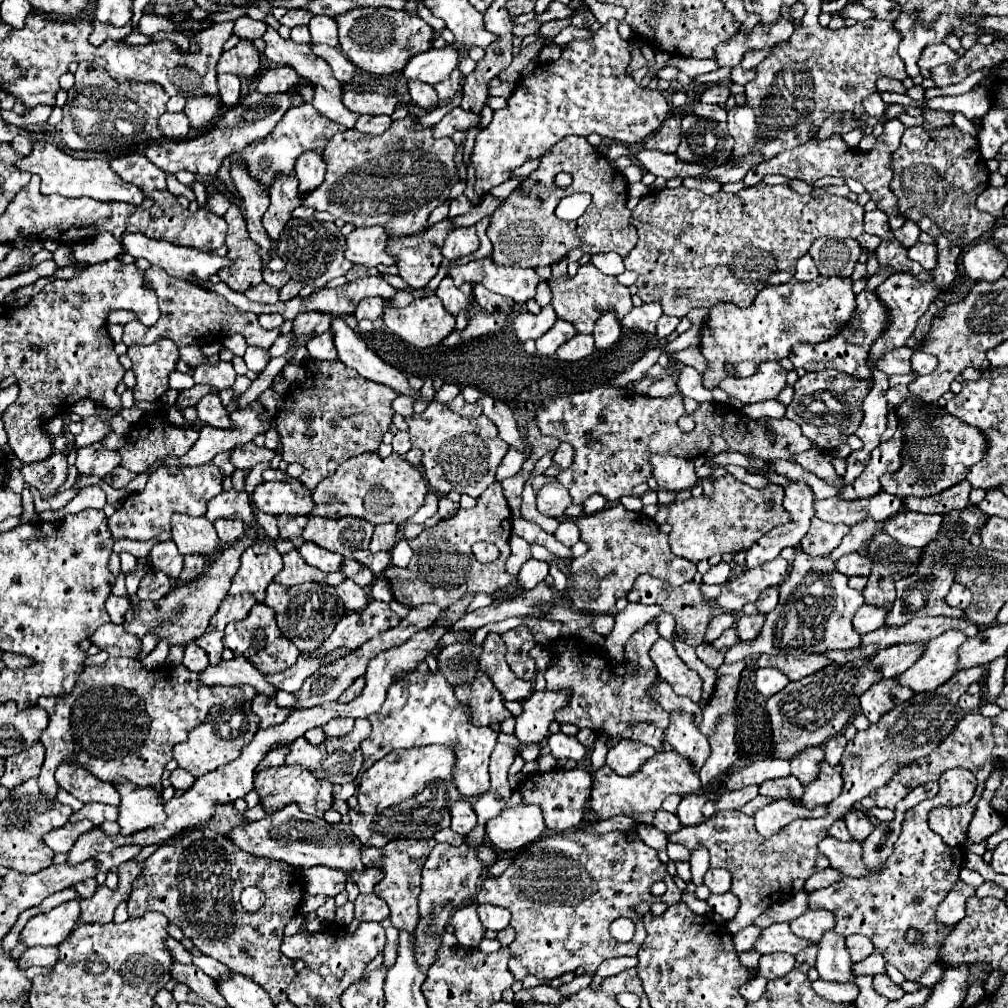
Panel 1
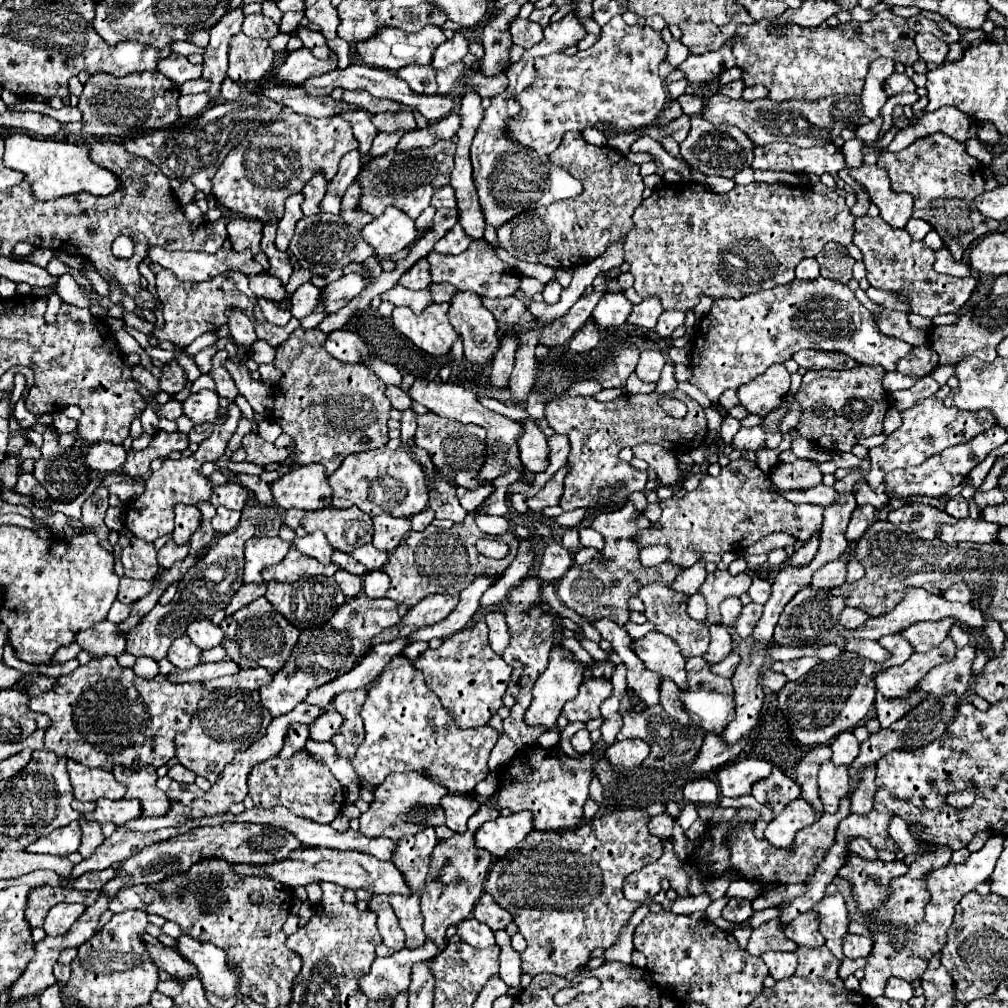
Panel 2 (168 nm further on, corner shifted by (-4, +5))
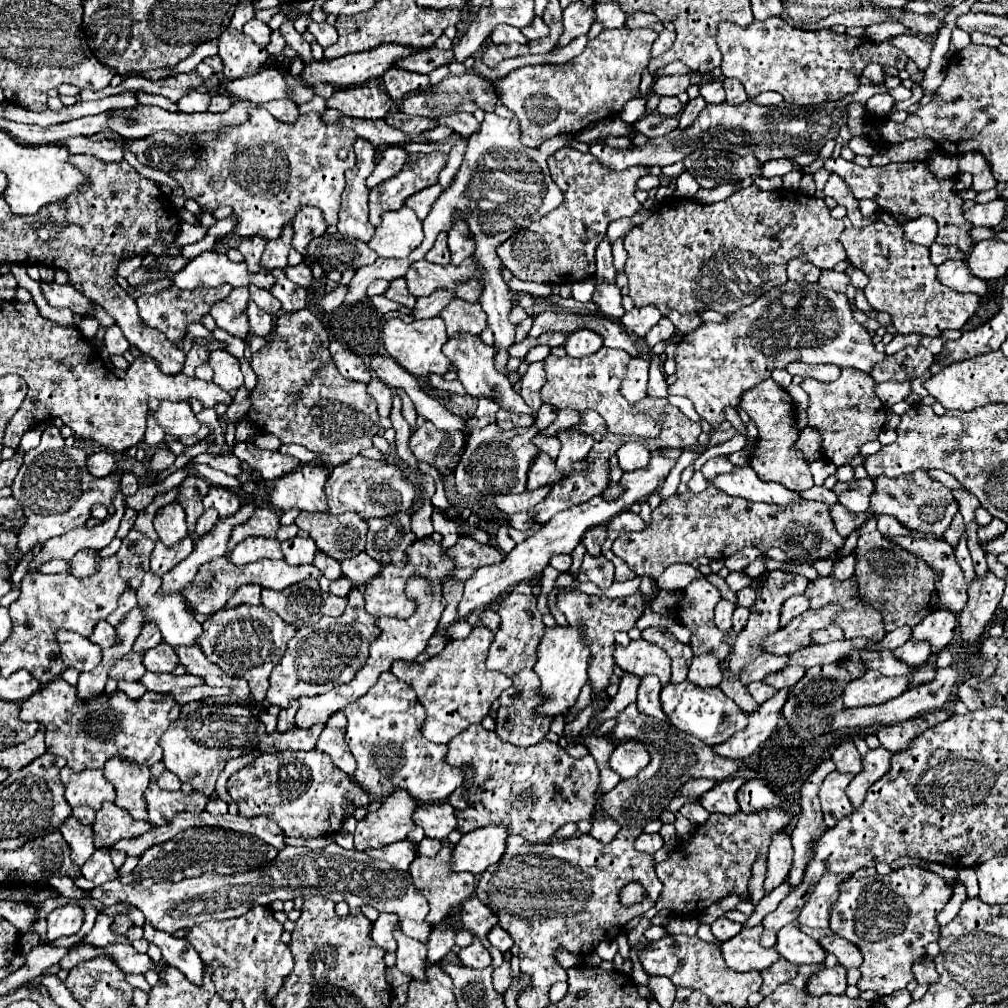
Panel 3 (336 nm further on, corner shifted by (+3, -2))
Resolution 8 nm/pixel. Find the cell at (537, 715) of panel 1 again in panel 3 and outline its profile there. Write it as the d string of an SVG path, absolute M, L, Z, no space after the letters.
M581 623L577 625L555 625L555 627L547 627L545 635L541 637L539 649L537 649L537 665L535 665L535 673L541 679L541 691L547 695L547 701L543 707L539 707L541 713L547 715L563 715L571 705L575 705L581 687L587 683L587 669L589 669L589 647L585 645L583 639L583 631L585 627L581 627Z

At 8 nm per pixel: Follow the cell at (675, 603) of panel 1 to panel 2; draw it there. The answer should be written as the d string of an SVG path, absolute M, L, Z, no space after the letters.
M646 584L644 588L640 588L638 592L638 598L644 602L646 606L646 616L650 622L656 624L656 630L658 632L664 632L666 636L670 636L678 648L682 650L682 656L684 658L690 658L690 656L702 656L708 645L710 644L710 630L704 622L698 622L698 620L692 620L686 612L688 608L688 596L682 594L682 592L676 592L674 588L666 586L666 584Z

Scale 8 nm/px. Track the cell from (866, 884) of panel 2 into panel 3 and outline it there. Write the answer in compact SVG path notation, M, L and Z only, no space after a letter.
M907 865L899 871L893 871L889 875L875 875L875 877L863 877L863 879L849 879L841 883L841 893L839 899L833 903L831 919L829 919L829 929L837 933L843 939L849 939L863 955L861 963L861 979L857 981L859 991L875 991L879 997L889 995L893 991L905 989L907 983L913 979L911 965L925 955L925 947L931 941L939 941L939 925L935 921L937 913L945 907L953 893L951 885L945 885L945 881L931 873L925 871L917 865Z

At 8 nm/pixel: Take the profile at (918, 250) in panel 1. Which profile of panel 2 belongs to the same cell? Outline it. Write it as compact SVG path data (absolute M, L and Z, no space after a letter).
M940 248L936 250L936 262L934 262L934 270L940 274L950 274L950 276L970 276L970 268L964 262L956 262L952 258L952 254L948 252L948 248Z

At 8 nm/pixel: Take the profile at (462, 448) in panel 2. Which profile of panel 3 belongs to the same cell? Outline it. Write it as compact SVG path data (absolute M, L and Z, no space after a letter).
M425 421L409 439L409 447L413 455L429 465L433 465L439 473L447 475L447 465L455 455L459 455L465 447L461 431L441 431L433 423Z

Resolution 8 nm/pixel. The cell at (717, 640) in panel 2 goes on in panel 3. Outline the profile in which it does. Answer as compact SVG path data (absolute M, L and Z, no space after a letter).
M705 653L691 661L687 679L697 687L717 687L723 679L723 671L719 667L719 661L713 655Z

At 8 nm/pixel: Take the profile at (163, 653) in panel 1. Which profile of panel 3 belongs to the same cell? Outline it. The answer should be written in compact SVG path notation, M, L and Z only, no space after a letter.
M119 681L117 683L117 691L127 695L129 699L141 699L141 695L145 693L145 687L141 687L139 681L133 681L133 683L127 683L127 681Z

